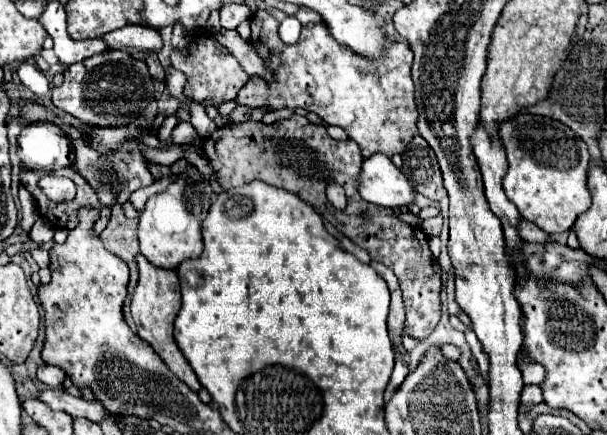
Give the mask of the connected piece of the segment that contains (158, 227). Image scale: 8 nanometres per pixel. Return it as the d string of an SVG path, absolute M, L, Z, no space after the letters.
M189 165L185 171L175 175L175 181L157 195L151 195L145 209L139 213L139 243L141 253L157 267L177 269L183 259L195 259L203 251L201 221L205 219L213 199L213 189L203 173Z

